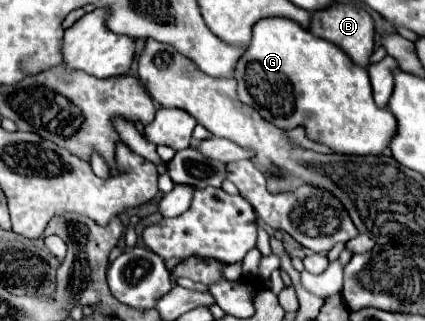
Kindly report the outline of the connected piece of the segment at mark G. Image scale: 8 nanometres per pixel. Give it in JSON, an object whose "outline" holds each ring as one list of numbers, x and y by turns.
{"outline":[[264,18,254,26,252,42,238,60,234,78,238,82,238,96,244,104,254,106,266,120,272,120,282,130,302,126,310,140,326,144,338,154,382,154,398,132,394,114,388,108,376,106,366,68,356,66,338,46,316,38,288,18]]}

